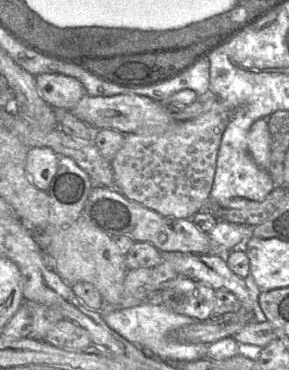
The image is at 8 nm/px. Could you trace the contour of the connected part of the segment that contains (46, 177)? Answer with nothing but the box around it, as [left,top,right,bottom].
[26,147,59,191]

